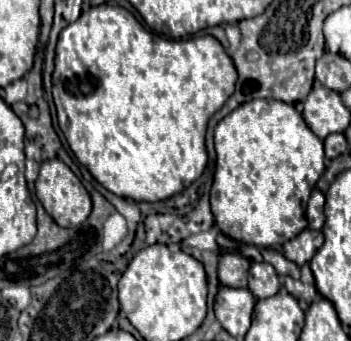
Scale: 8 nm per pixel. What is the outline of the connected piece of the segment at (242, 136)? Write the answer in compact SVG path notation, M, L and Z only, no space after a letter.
M250 100L240 104L234 112L218 122L214 130L214 146L218 160L210 190L210 205L216 226L226 236L236 242L270 248L284 244L308 226L304 202L308 202L318 178L326 168L326 156L322 140L306 126L294 104L286 104L282 100Z

